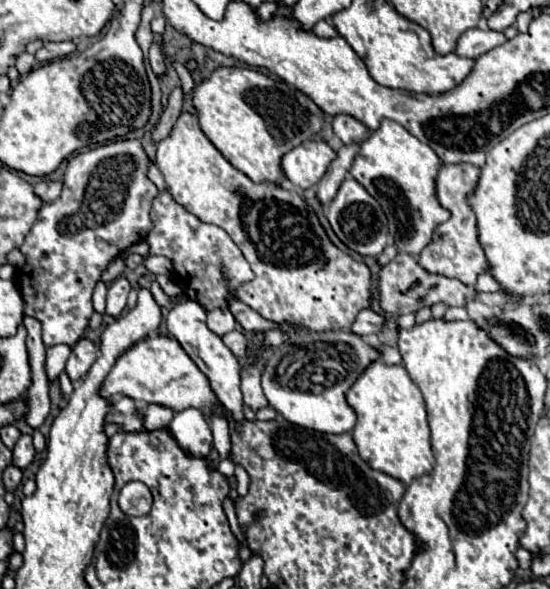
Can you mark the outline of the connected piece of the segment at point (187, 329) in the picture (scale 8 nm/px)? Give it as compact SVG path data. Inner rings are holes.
M197 301L177 303L169 311L169 315L167 315L167 329L181 343L181 347L193 359L193 363L203 371L203 375L209 379L213 393L217 395L217 399L221 401L225 411L229 411L231 421L241 423L241 421L245 421L245 415L243 415L243 397L241 397L241 377L239 377L241 365L239 365L237 357L225 347L221 337L207 329L205 319L207 319L207 313L205 313L205 309Z

